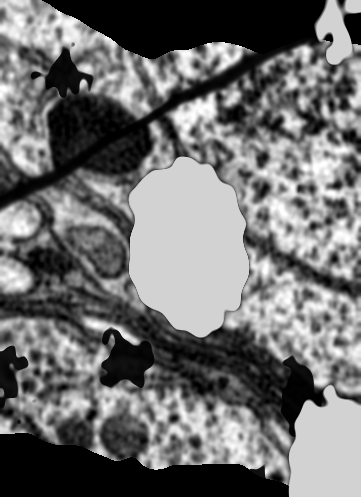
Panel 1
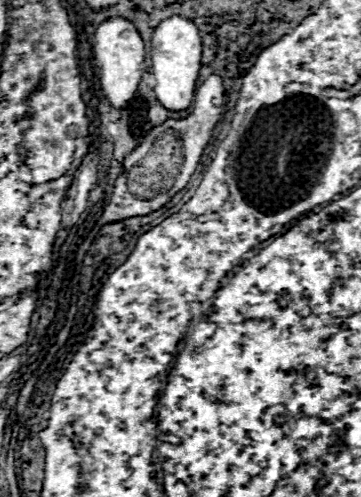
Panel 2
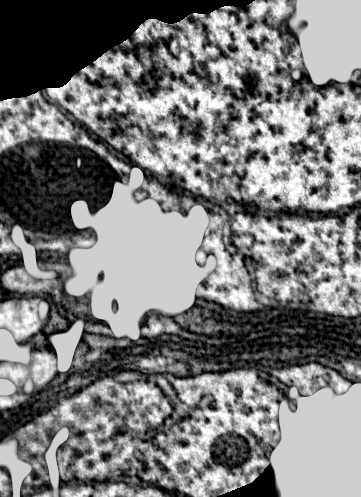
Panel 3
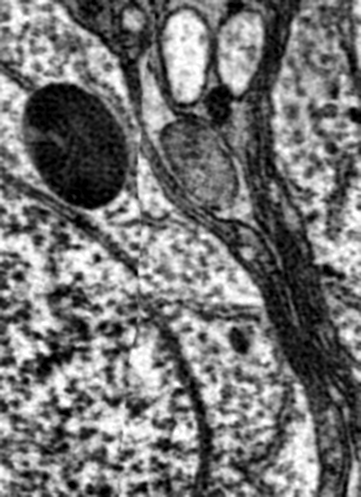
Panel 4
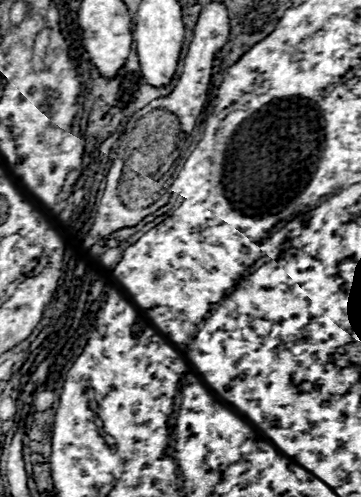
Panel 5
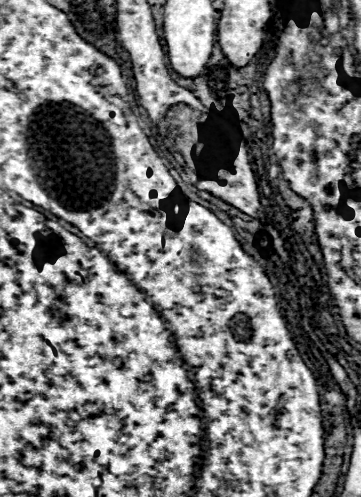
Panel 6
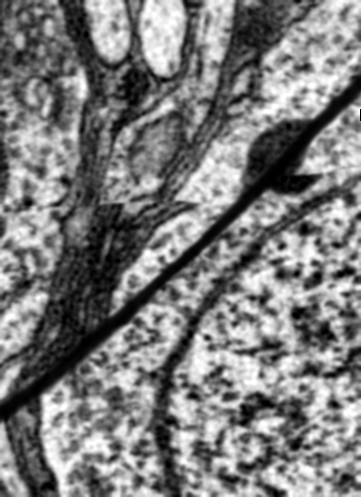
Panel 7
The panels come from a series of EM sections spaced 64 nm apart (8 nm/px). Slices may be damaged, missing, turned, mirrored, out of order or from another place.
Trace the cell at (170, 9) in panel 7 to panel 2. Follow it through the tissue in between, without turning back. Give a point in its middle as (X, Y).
(176, 44)

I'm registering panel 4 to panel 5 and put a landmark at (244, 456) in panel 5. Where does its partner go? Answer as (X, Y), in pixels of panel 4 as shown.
(134, 471)

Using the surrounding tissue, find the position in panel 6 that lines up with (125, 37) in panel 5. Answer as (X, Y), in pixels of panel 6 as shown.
(223, 38)

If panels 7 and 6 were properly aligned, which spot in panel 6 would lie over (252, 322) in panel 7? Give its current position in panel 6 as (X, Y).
(115, 331)

